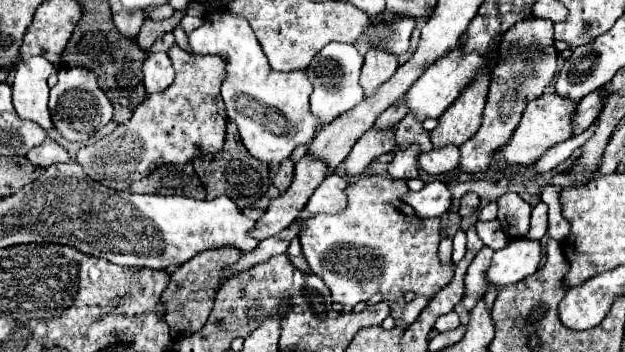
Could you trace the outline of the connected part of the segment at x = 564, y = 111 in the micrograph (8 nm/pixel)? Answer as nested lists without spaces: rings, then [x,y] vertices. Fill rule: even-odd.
[[[543,93],[541,97],[529,101],[523,119],[519,123],[519,129],[515,129],[509,145],[505,145],[499,155],[511,163],[511,165],[531,165],[537,159],[541,159],[547,149],[551,149],[557,143],[567,141],[569,137],[573,137],[573,115],[575,115],[577,103],[561,97],[557,93]]]

